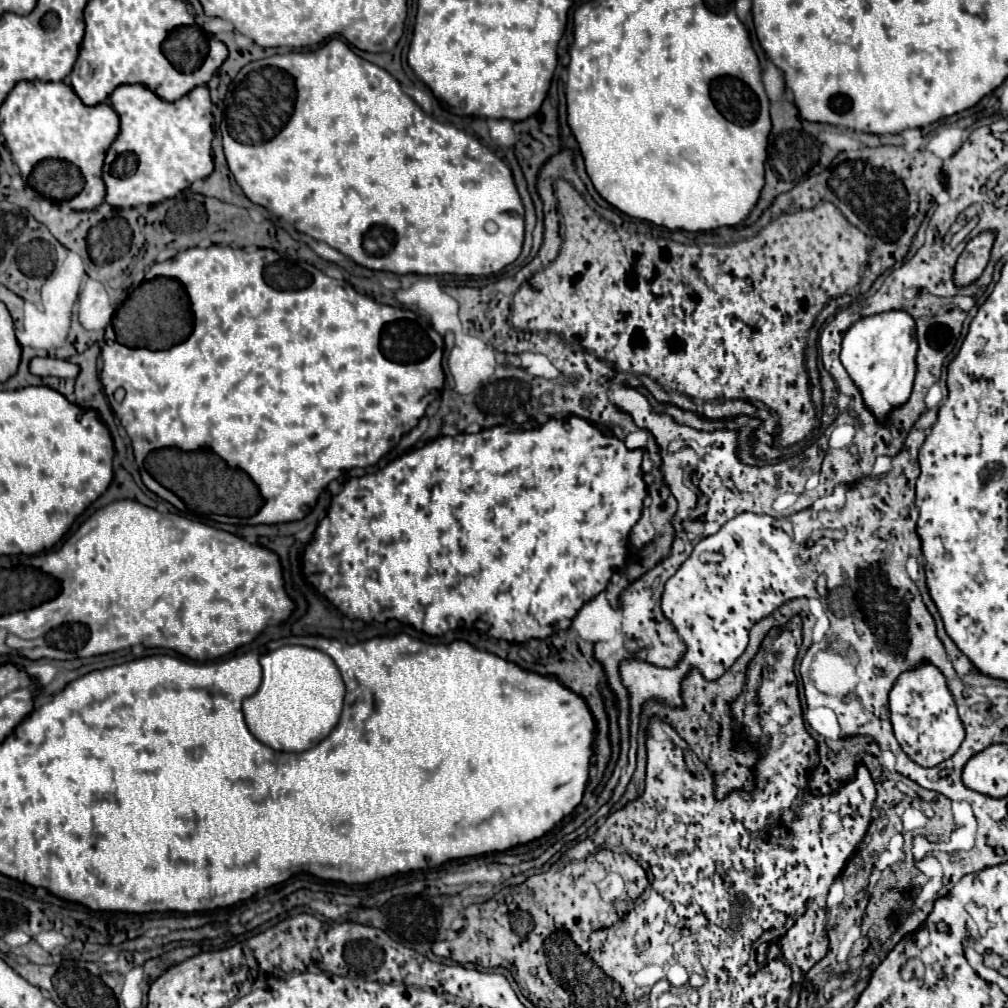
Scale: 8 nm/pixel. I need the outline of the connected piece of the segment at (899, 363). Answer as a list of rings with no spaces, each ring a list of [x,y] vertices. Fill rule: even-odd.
[[[892,309],[858,319],[844,335],[840,359],[856,387],[862,391],[870,411],[874,411],[878,419],[884,419],[894,407],[910,397],[916,375],[916,353],[918,339],[914,317],[904,309]]]

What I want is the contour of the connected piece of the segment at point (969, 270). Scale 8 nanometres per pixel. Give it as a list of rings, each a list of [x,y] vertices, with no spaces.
[[[984,231],[968,241],[966,249],[962,251],[956,263],[956,271],[954,271],[956,285],[968,285],[982,275],[990,259],[990,249],[994,245],[994,239],[996,239],[996,233]]]

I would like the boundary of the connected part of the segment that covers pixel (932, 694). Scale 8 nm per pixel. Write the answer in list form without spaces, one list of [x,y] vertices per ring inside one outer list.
[[[922,661],[914,669],[900,673],[890,691],[888,705],[896,739],[904,753],[918,765],[934,767],[958,751],[964,739],[964,727],[956,713],[956,703],[946,677],[930,661]]]

